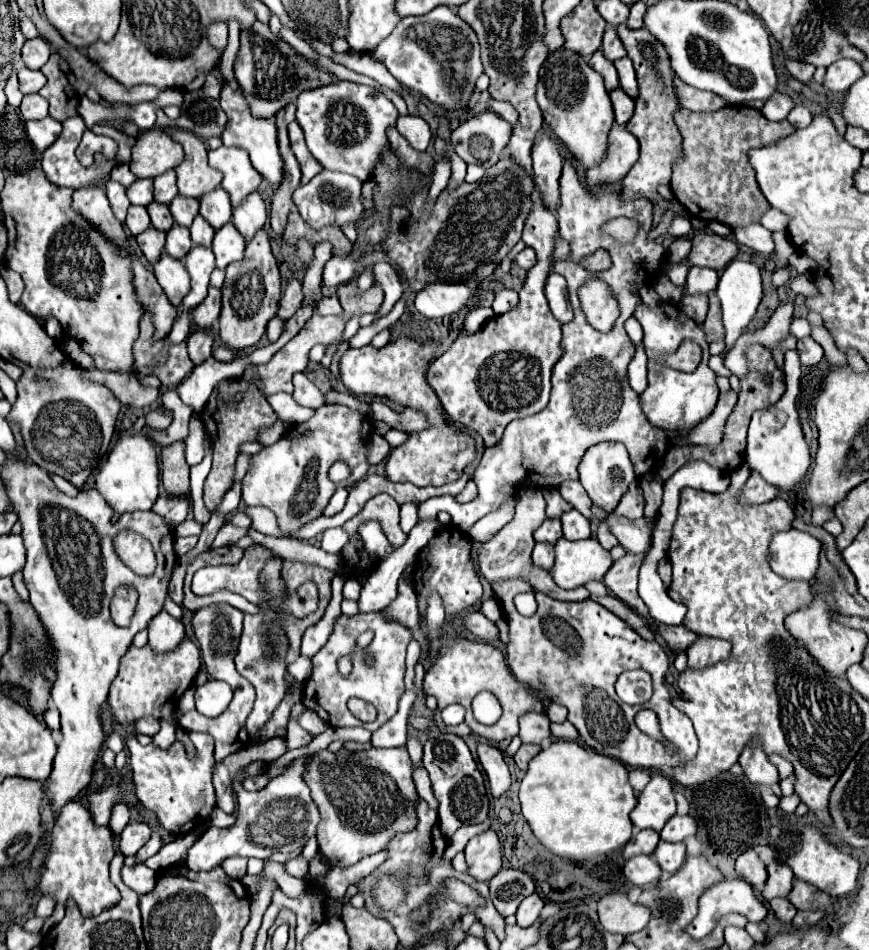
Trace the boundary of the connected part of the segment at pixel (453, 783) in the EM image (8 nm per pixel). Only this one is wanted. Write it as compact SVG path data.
M440 734L438 738L430 738L424 744L424 768L430 774L432 790L436 800L440 802L438 820L440 830L446 838L450 838L460 826L480 824L488 814L488 798L484 788L484 778L466 746L466 742L456 734Z

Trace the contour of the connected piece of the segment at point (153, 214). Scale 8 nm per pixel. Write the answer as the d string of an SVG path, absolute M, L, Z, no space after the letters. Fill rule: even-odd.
M152 202L152 204L148 204L146 208L148 208L148 214L150 214L150 218L152 218L152 226L154 226L154 228L164 230L164 232L168 232L168 228L172 228L174 218L172 218L172 214L170 214L170 210L168 210L166 204Z

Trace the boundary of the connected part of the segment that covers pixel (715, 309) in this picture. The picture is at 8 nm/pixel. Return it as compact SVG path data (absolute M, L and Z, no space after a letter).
M716 292L710 294L710 310L706 316L706 322L702 324L706 332L706 340L722 340L724 338L724 326L720 324L720 302L716 300Z

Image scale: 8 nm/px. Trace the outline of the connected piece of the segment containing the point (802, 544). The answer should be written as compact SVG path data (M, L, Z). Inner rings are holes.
M791 528L774 534L768 546L768 564L780 576L812 580L818 570L820 542L807 532Z

